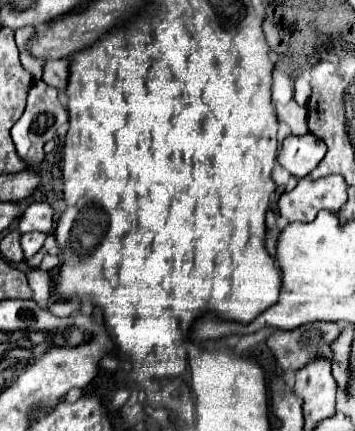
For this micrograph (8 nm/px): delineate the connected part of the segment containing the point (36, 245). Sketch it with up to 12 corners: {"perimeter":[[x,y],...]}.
{"perimeter":[[44,232],[22,234],[26,258],[38,254],[44,246]]}

